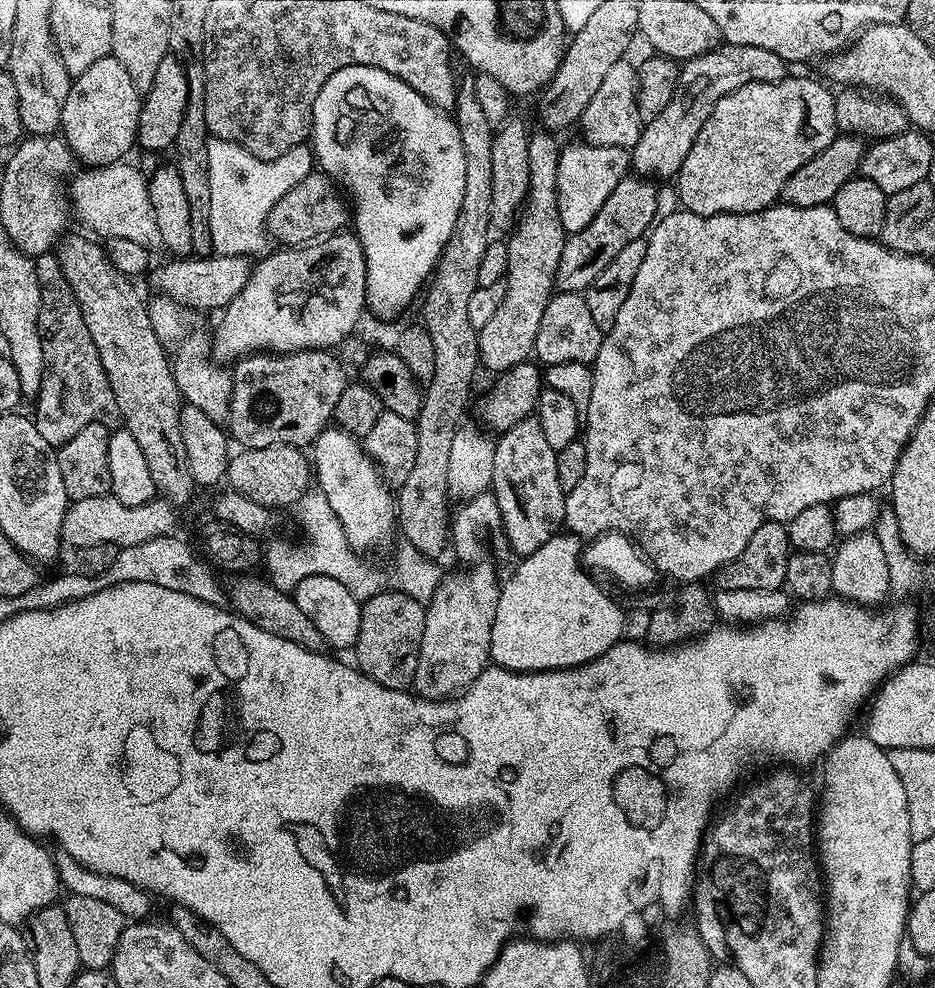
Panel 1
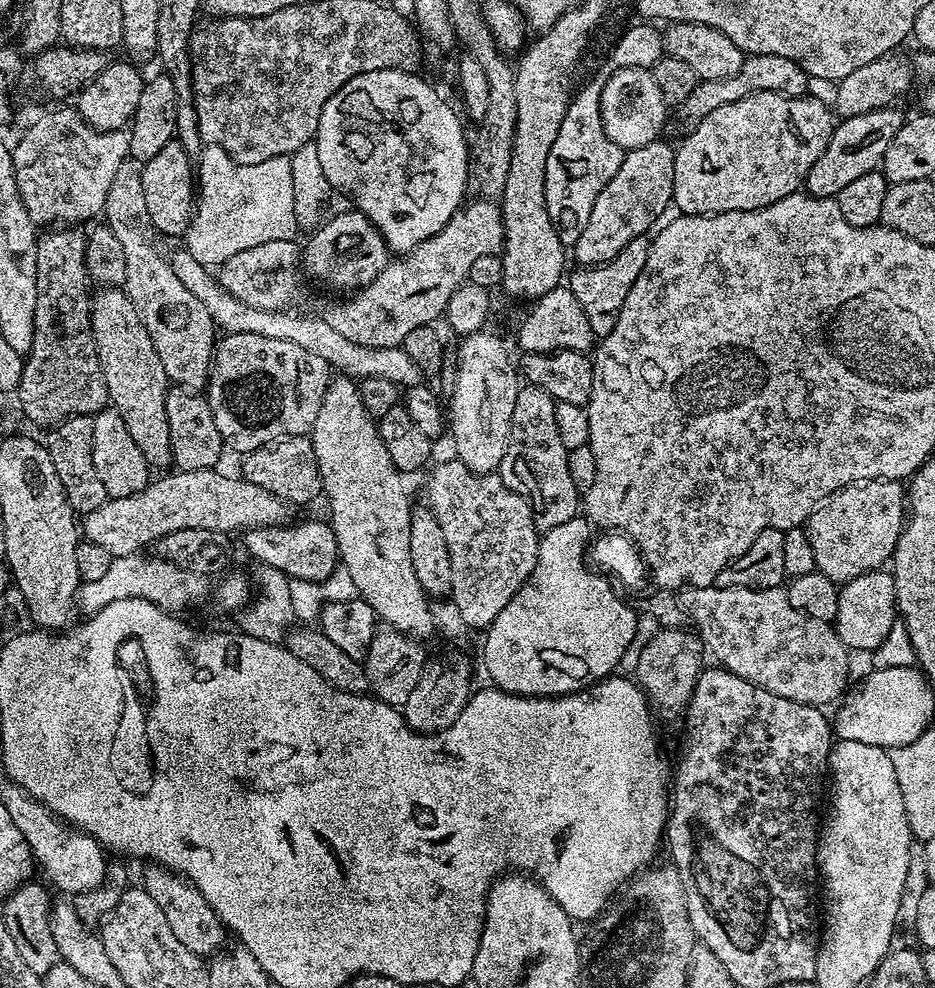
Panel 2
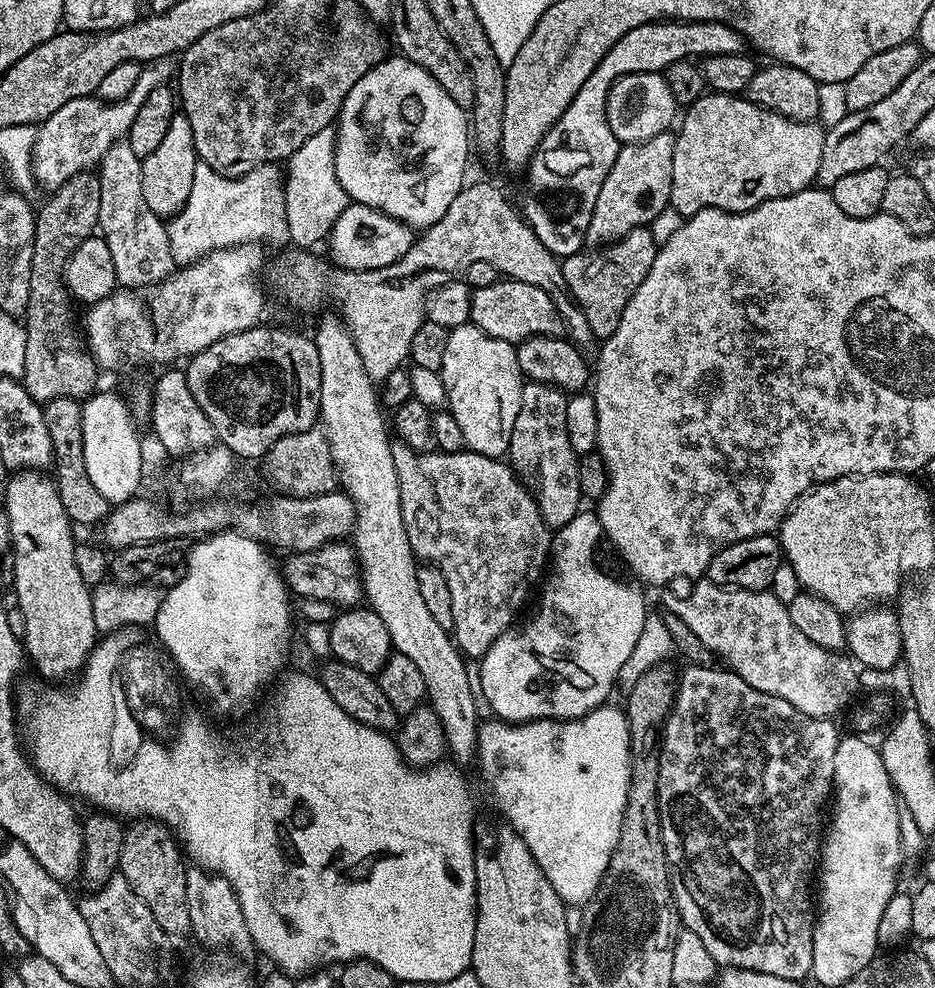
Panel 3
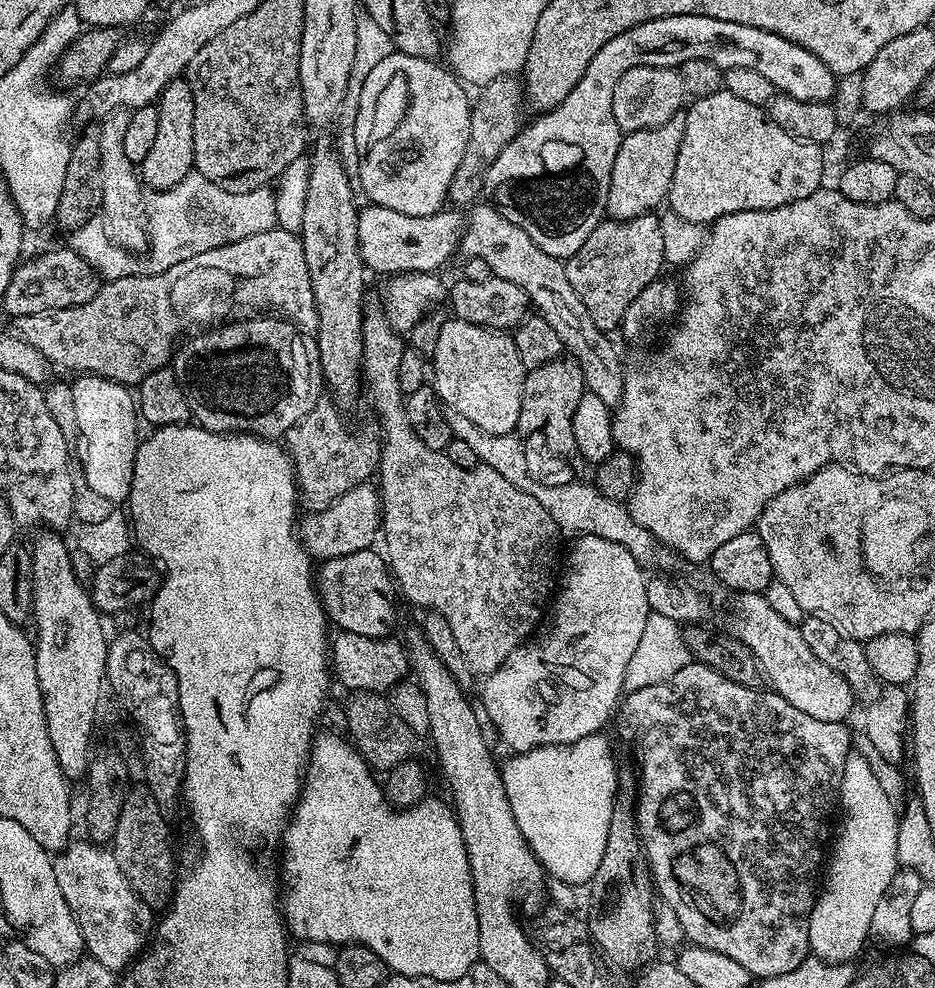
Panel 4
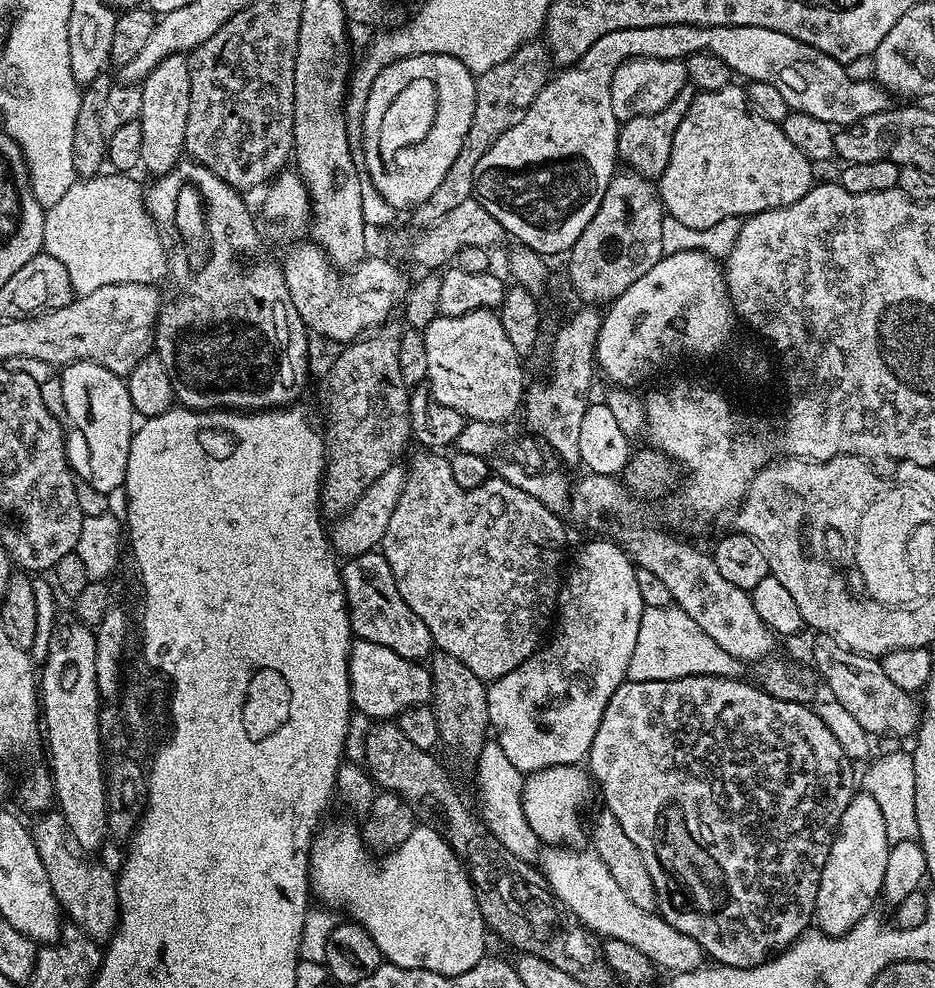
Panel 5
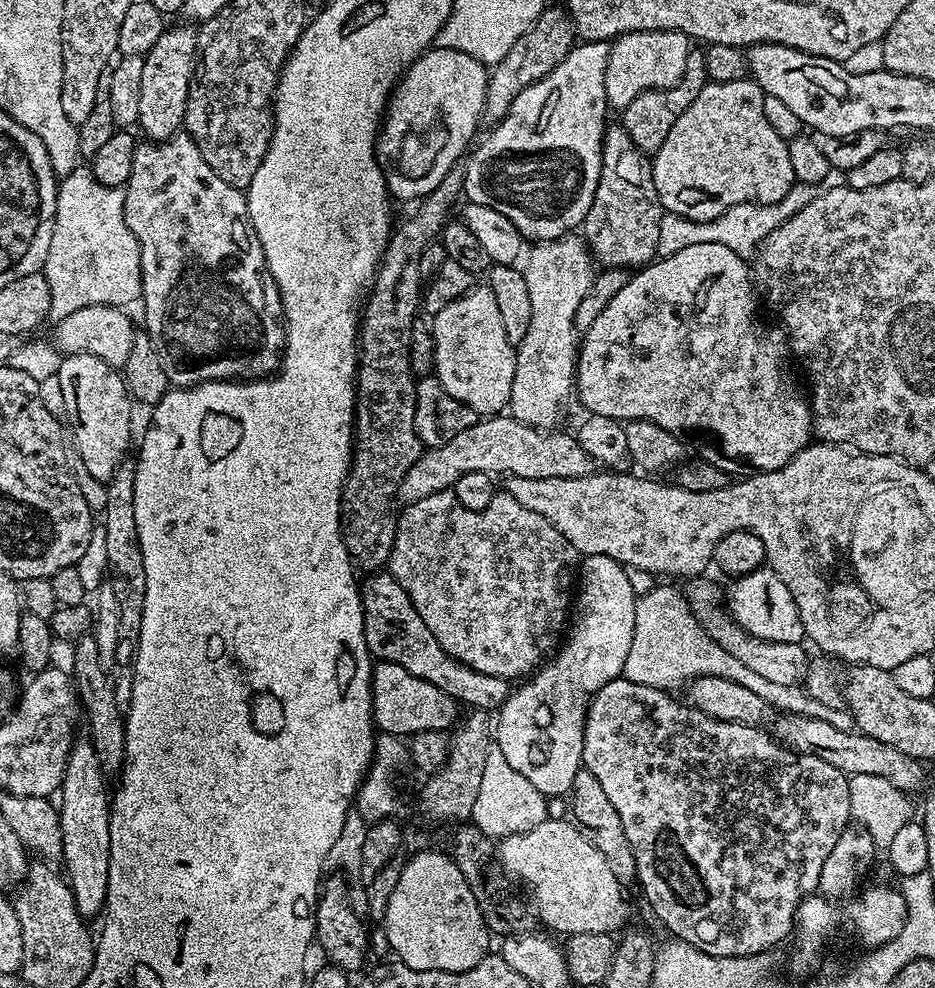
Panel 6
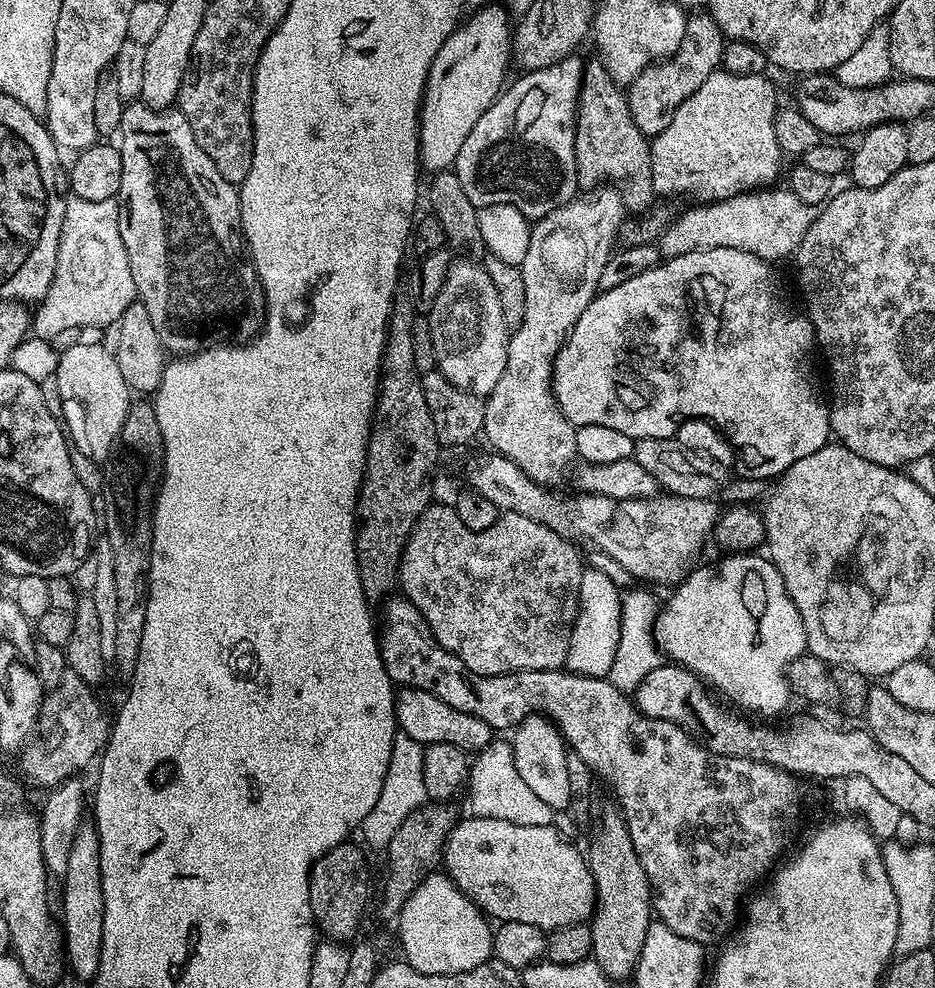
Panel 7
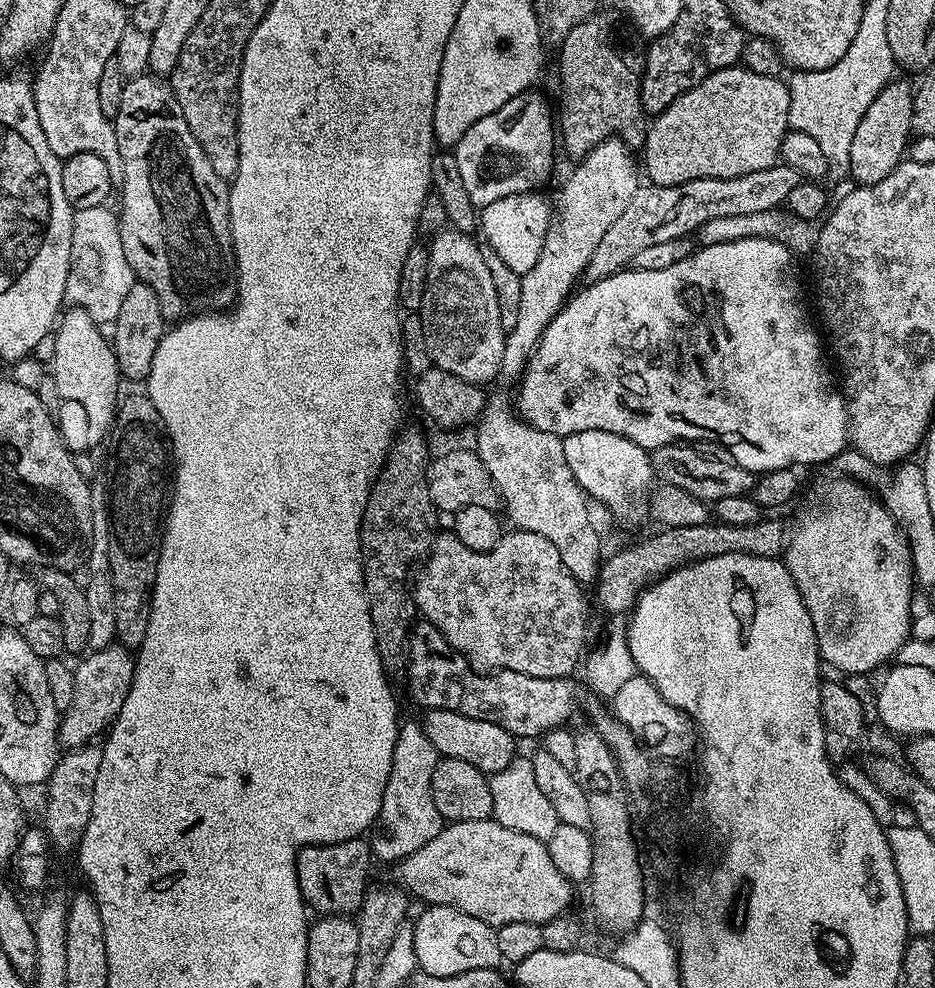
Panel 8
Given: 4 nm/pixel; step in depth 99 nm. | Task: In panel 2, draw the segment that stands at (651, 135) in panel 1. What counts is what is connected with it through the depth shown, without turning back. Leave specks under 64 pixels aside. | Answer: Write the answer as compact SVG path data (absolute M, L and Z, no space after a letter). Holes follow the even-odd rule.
M774 54L748 56L742 70L734 74L734 78L725 80L700 80L694 86L690 96L682 106L682 112L689 116L692 122L706 118L710 110L718 110L718 106L726 106L730 102L738 102L742 98L752 96L756 92L780 92L784 96L805 95L808 91L808 76L796 62L790 58Z

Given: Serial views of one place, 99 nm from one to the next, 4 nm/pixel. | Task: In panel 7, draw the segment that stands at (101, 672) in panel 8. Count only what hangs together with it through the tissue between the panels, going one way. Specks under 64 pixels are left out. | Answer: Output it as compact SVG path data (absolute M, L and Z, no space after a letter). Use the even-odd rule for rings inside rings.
M71 670L64 673L64 681L58 687L47 689L44 701L40 703L38 735L29 739L19 753L25 781L28 779L43 790L54 789L79 777L79 772L103 753L110 735L110 716L104 713L99 698L92 692L95 692L93 685L78 678Z

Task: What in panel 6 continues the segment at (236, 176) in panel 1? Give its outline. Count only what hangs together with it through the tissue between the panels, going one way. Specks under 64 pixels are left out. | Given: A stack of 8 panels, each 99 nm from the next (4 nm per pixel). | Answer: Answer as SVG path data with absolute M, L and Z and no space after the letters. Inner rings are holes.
M77 166L68 176L59 181L56 189L56 213L54 214L54 234L50 234L50 250L42 269L45 276L68 276L72 284L84 284L84 304L115 304L117 306L128 306L131 300L141 299L140 287L142 286L142 274L140 273L140 244L134 238L130 226L126 226L124 217L124 188L111 188L94 178L94 174L87 167Z

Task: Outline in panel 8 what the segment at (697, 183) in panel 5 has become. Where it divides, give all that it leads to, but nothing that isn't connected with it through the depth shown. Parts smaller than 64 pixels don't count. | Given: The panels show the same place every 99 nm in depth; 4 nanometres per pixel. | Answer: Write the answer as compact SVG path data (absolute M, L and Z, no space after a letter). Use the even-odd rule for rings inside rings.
M743 66L711 72L698 86L686 90L647 125L642 168L658 186L691 179L728 179L772 167L781 159L780 147L790 131L790 94L780 76L754 74Z

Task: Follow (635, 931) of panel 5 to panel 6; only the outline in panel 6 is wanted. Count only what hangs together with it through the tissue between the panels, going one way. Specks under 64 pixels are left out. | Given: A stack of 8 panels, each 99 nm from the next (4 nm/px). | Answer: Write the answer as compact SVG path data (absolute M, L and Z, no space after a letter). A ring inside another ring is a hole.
M549 818L534 826L534 830L503 837L498 844L498 864L503 871L505 868L514 879L521 880L528 887L527 899L534 916L536 911L537 918L546 927L553 928L556 932L564 932L565 937L587 932L616 934L625 927L623 924L628 920L628 904L624 901L625 889L622 883L609 869L601 851L596 850L567 819Z

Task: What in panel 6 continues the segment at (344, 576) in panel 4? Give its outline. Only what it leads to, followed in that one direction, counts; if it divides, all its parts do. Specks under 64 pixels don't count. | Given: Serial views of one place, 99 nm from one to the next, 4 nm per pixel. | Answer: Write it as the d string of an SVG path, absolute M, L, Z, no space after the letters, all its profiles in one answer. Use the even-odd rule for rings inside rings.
M377 570L367 577L368 581L360 584L360 597L364 611L364 633L366 646L377 661L385 660L402 666L402 670L410 670L414 678L423 678L430 686L438 686L450 698L461 705L469 704L469 709L496 710L504 703L510 691L509 681L498 678L494 674L476 672L460 660L456 660L430 634L430 626L422 622L422 614L414 610L406 590L392 577L387 570Z

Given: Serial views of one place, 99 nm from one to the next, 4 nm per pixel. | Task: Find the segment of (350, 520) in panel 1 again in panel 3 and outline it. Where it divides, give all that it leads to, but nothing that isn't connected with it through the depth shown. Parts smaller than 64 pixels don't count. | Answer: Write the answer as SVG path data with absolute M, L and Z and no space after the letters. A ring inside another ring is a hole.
M339 315L324 316L320 320L320 329L314 333L318 362L322 370L322 390L320 391L320 420L324 433L330 442L332 461L336 463L338 484L348 493L352 504L356 507L356 527L354 529L354 547L356 559L360 561L360 572L364 581L364 594L367 607L386 622L386 630L392 639L393 649L399 655L410 658L414 666L422 673L422 682L426 682L427 703L436 712L444 728L447 740L447 751L456 756L468 756L478 748L478 719L476 720L477 693L474 691L474 680L468 677L465 657L456 647L449 632L434 622L425 601L418 590L417 557L412 555L410 538L402 518L402 504L398 494L398 476L394 470L392 443L390 435L384 429L382 400L378 395L377 385L366 374L366 366L362 366L362 354L358 354L358 346L354 346L354 338L350 338L348 329Z

